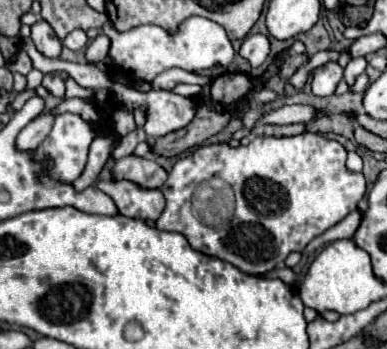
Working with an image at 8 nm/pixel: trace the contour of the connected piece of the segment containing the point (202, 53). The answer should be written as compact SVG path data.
M191 16L187 18L177 34L169 34L159 26L147 24L137 26L127 32L117 32L111 22L103 26L103 32L111 38L111 50L109 56L113 58L115 66L123 72L131 72L131 76L145 76L147 82L151 82L157 74L161 74L167 68L183 68L187 72L199 74L203 70L209 70L213 66L229 66L233 62L235 50L223 30L217 22L211 22L203 16Z

